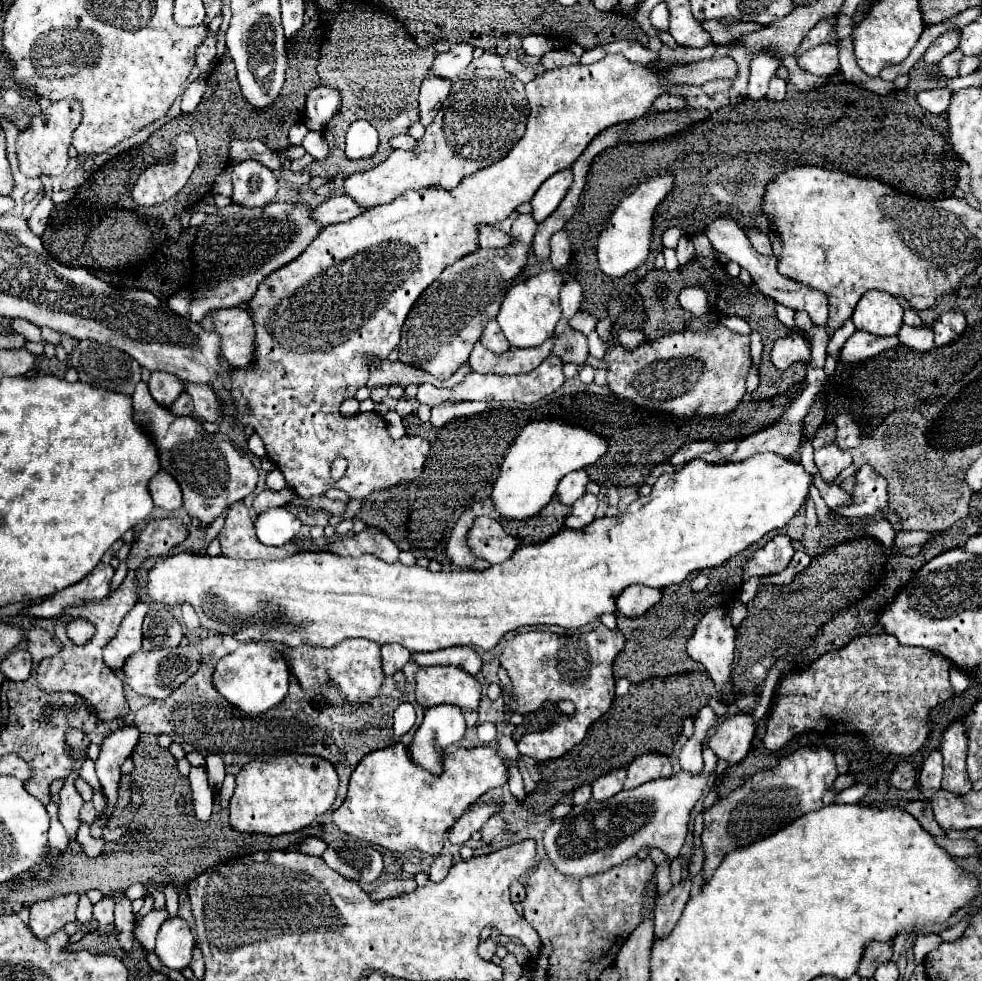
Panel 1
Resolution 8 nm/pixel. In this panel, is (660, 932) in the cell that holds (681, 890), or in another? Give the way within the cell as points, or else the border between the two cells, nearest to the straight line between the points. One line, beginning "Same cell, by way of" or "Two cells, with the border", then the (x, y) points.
Same cell, by way of (666, 929)

